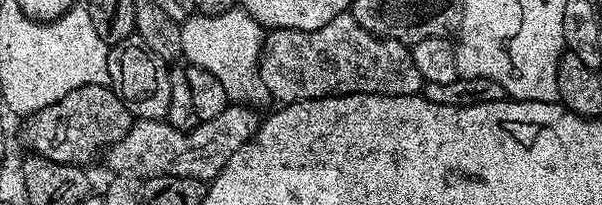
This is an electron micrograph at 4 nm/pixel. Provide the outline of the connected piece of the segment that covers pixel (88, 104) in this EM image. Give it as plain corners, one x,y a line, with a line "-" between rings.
86,84
83,87
77,87
74,91
69,91
58,100
58,103
46,105
40,113
30,114
26,121
27,126
23,129
23,137
27,140
27,145
31,148
28,150
32,154
45,159
53,159
54,162
65,162
83,167
89,165
99,151
101,153
123,139
134,125
135,118
110,86

